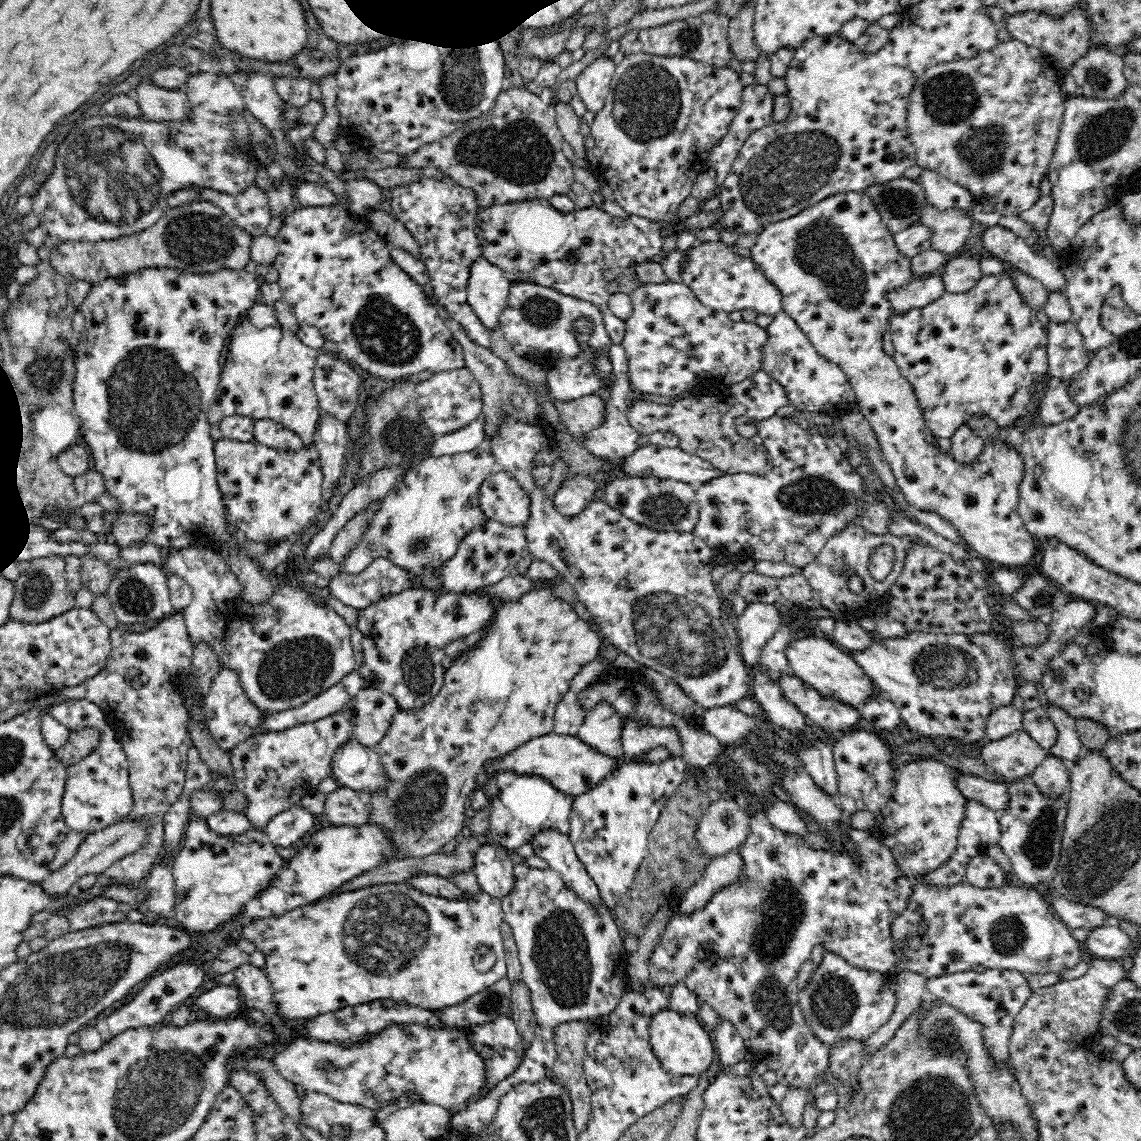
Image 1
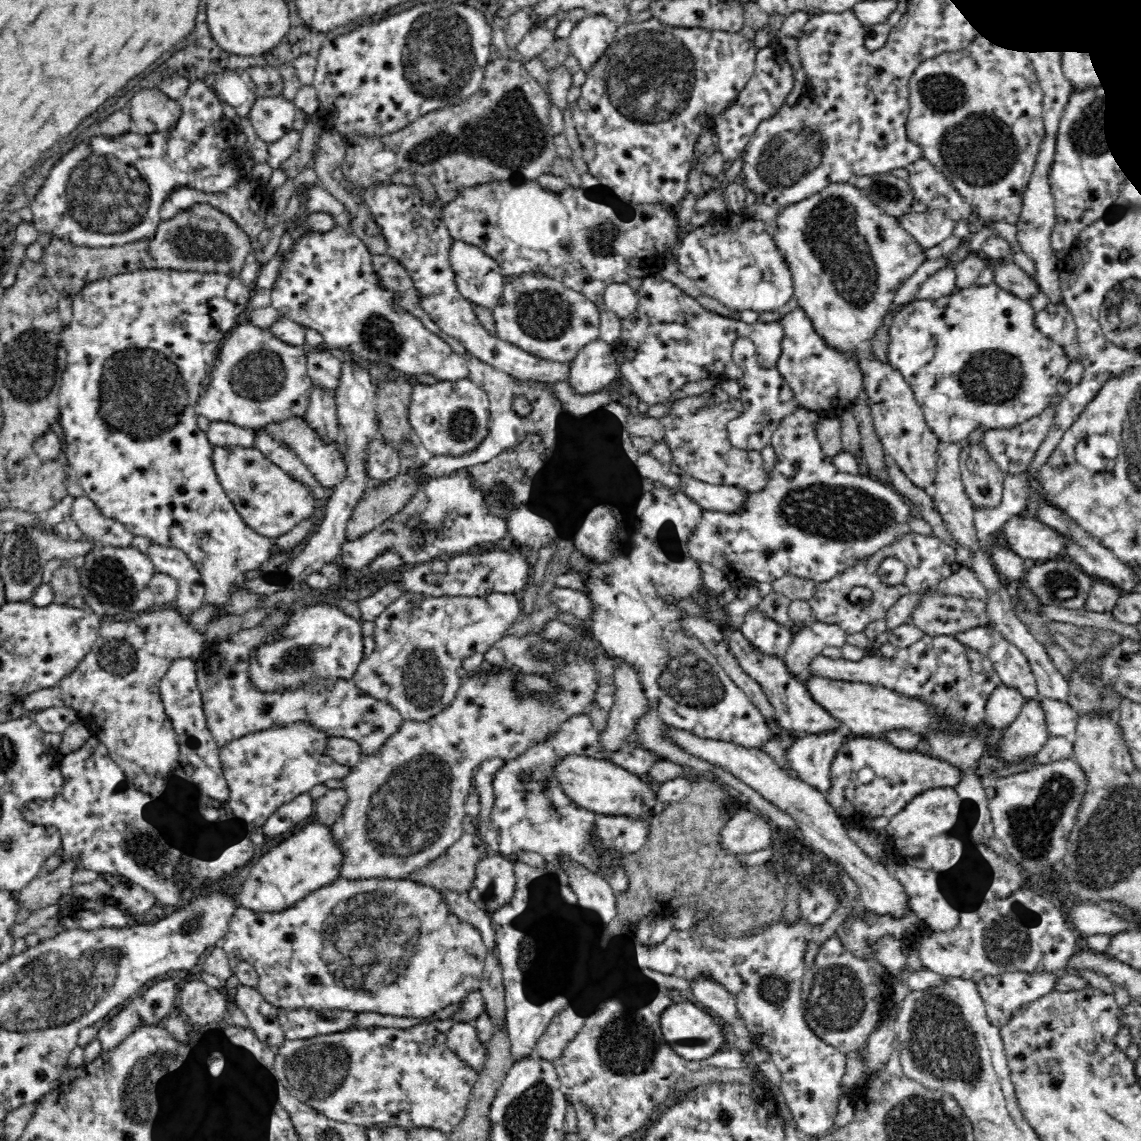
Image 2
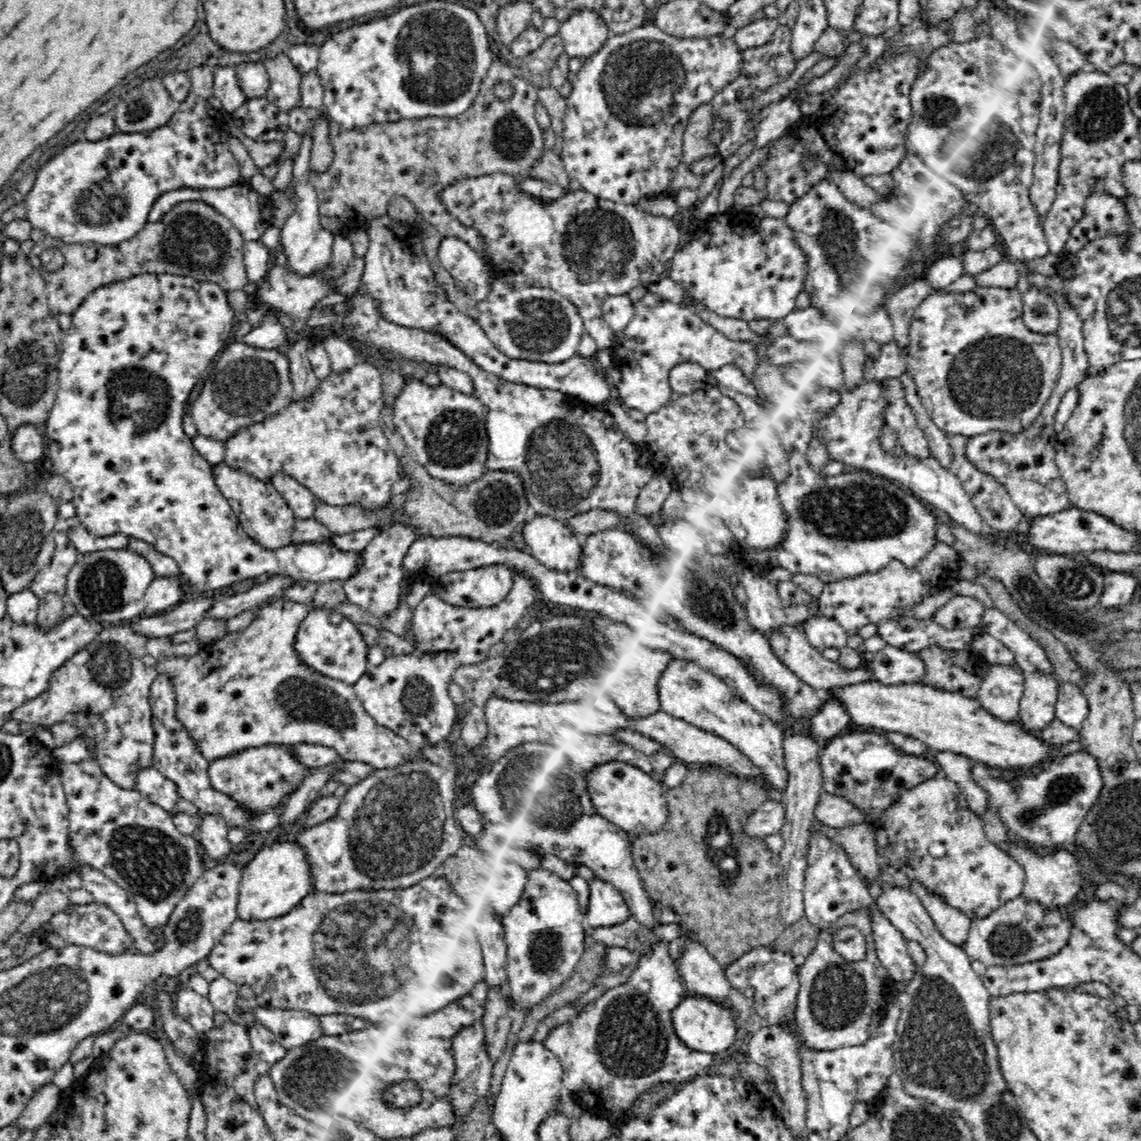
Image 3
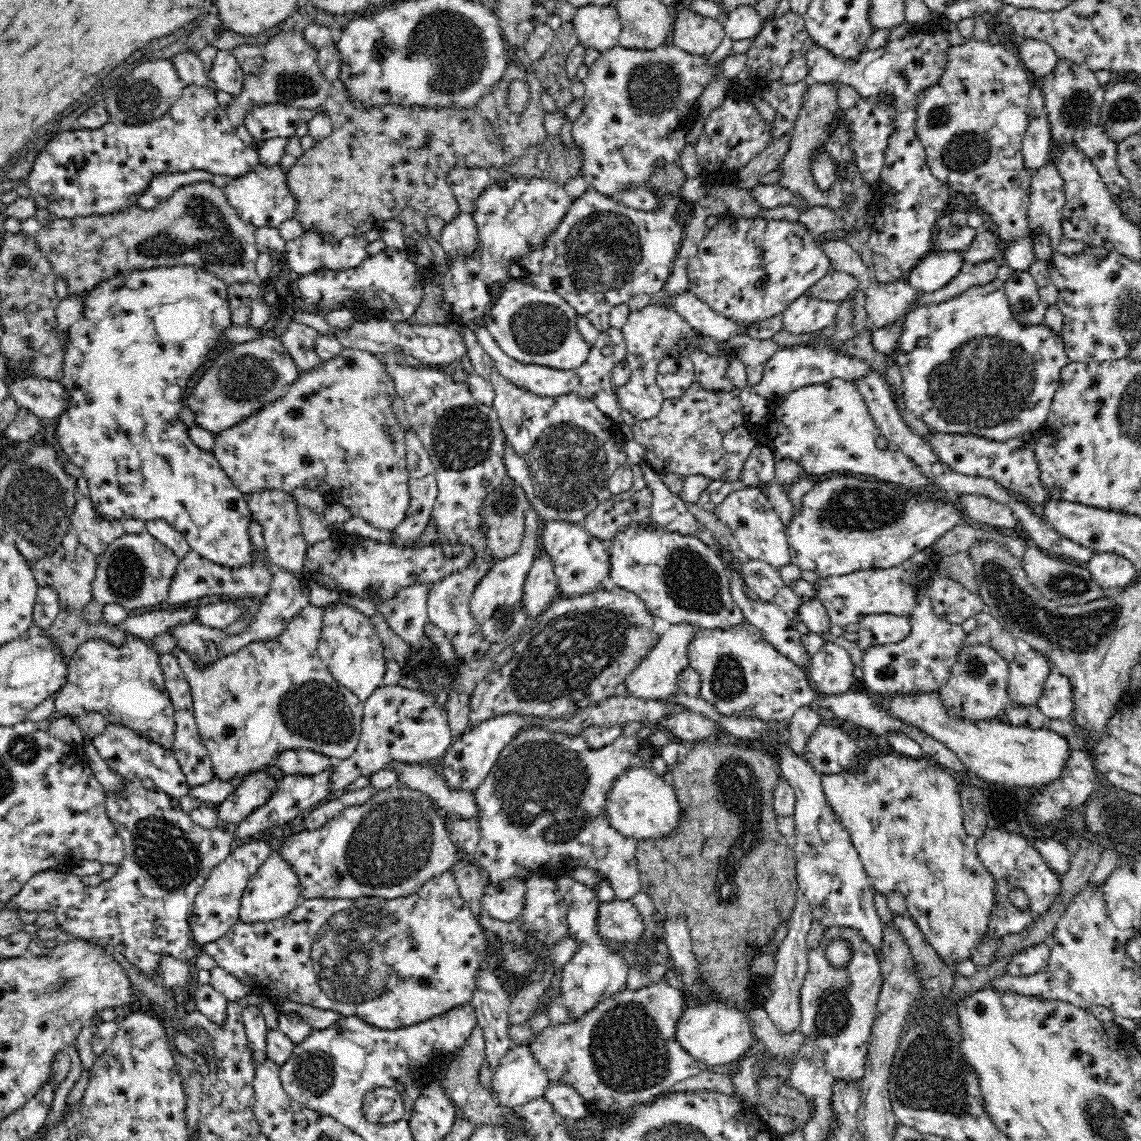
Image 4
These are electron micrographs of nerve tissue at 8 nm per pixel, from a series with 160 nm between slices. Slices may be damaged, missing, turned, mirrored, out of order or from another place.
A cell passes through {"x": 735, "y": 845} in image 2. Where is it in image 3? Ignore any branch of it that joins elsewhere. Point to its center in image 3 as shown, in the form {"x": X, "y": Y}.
{"x": 768, "y": 820}

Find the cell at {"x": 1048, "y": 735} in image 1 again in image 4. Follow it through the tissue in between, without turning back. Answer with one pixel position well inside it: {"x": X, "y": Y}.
{"x": 1057, "y": 699}

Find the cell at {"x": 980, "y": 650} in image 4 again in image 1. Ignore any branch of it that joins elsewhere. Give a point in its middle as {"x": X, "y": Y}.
{"x": 1004, "y": 721}

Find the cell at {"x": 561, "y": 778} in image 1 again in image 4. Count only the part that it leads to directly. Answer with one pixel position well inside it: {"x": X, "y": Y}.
{"x": 641, "y": 806}

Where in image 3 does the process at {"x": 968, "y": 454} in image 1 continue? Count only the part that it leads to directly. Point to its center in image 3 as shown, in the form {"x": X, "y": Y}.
{"x": 990, "y": 500}

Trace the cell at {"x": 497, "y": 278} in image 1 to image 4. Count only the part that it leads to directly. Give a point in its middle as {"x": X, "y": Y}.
{"x": 459, "y": 237}

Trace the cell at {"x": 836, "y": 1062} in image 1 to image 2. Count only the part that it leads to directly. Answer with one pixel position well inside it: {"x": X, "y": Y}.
{"x": 901, "y": 1132}

